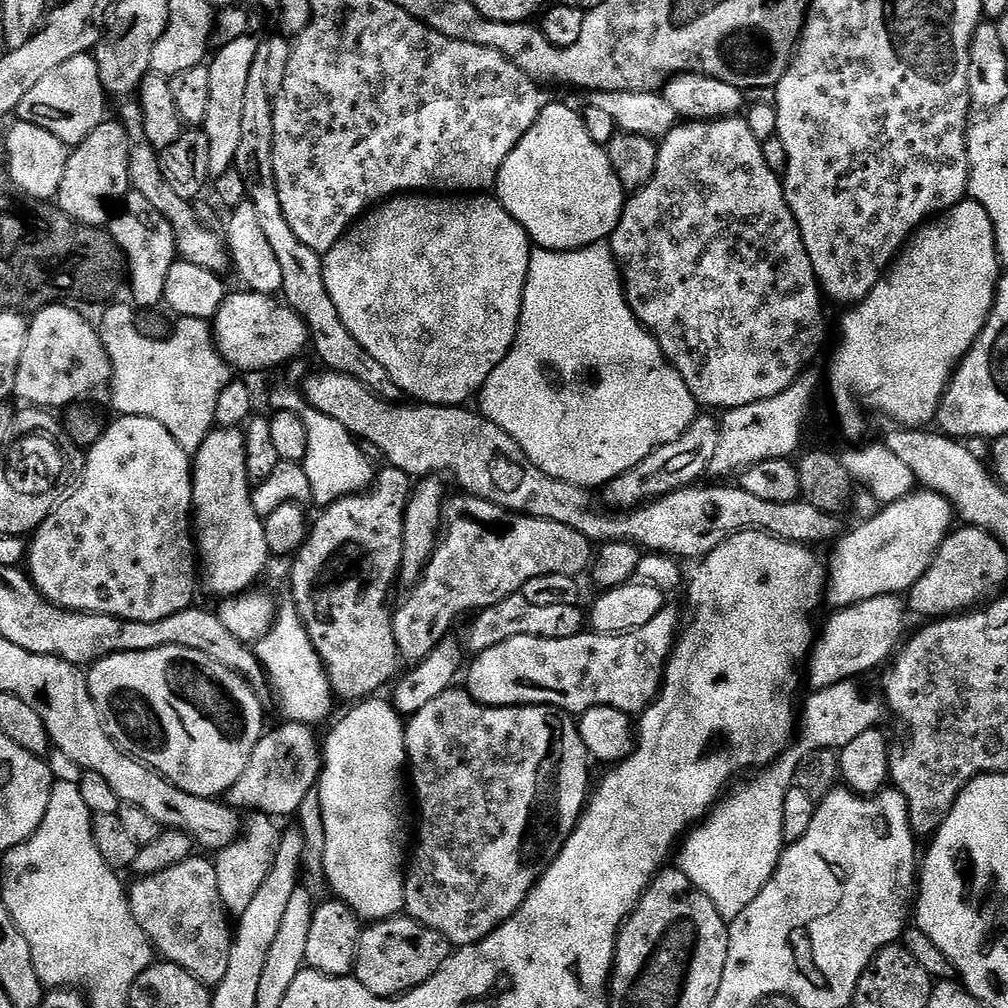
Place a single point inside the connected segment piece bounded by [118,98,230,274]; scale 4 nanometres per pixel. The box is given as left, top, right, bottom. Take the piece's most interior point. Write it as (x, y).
(195, 243)

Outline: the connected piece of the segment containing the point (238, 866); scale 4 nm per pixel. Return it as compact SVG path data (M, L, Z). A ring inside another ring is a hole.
M252 814L243 821L242 831L230 846L215 853L214 863L218 874L218 894L224 903L224 910L229 917L239 918L246 914L254 894L258 894L262 882L272 874L276 848L280 844L281 829L276 829L277 821L263 814Z

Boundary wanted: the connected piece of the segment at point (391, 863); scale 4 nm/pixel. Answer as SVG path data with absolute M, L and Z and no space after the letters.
M368 698L363 702L357 703L340 721L336 724L336 729L328 736L328 741L322 744L322 771L320 773L320 782L318 791L320 794L320 805L322 806L322 822L326 830L326 850L322 867L324 874L328 878L328 884L332 887L331 895L335 899L341 900L354 914L359 916L361 921L375 922L377 920L390 920L404 912L404 877L406 875L406 848L404 852L404 843L408 840L408 832L404 829L404 796L400 791L406 788L406 765L408 763L408 751L406 750L406 738L404 730L405 721L399 712L387 699Z

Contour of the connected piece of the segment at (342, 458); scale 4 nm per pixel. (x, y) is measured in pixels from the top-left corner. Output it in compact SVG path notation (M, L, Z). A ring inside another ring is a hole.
M276 387L272 392L272 404L277 411L298 413L304 426L308 424L308 416L312 416L312 440L306 440L307 446L312 448L312 476L308 478L312 493L316 484L344 484L344 496L359 495L372 486L376 477L375 467L372 468L367 456L360 450L361 445L341 423L314 410L299 389Z

